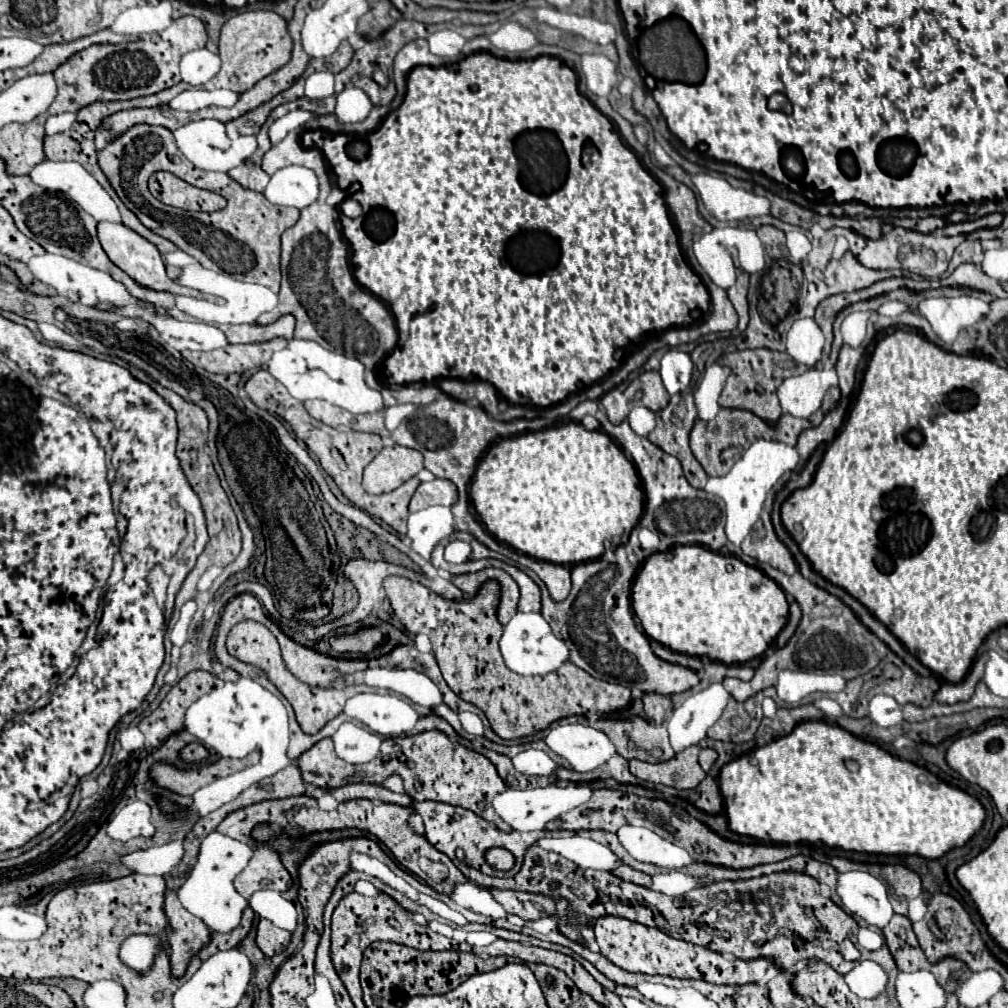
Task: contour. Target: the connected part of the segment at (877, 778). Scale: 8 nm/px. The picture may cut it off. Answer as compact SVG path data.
M805 720L805 722L797 724L791 734L787 734L783 738L777 738L777 740L757 748L753 754L747 754L747 756L741 756L737 760L731 760L729 764L725 764L721 768L719 786L721 786L723 798L725 798L725 814L727 814L729 828L733 832L737 832L737 834L757 838L757 840L761 840L765 844L769 844L769 842L771 844L825 842L827 846L837 846L837 848L843 848L843 850L869 852L869 854L917 854L917 856L933 860L933 858L941 858L947 850L951 850L955 846L963 846L981 828L981 824L985 820L985 808L981 806L981 802L975 796L945 784L935 774L931 774L927 768L917 766L917 764L907 762L907 760L901 760L901 758L889 754L887 750L883 750L879 744L865 742L865 740L853 736L851 732L843 730L841 726L829 724L825 720Z

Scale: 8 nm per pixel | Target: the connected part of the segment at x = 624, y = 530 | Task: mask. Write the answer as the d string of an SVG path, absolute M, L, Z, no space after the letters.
M579 422L519 434L493 444L477 466L471 500L481 522L497 540L553 564L587 562L599 558L605 550L615 550L625 534L629 538L643 514L641 478L631 460L627 460L609 434L599 430L589 432Z

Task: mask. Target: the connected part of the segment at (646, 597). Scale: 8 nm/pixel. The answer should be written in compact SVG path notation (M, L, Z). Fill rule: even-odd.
M697 544L673 546L649 556L633 582L631 602L635 616L649 638L675 652L707 656L709 660L721 660L723 664L743 664L761 656L773 644L789 616L785 592L773 578L733 554L721 554Z

